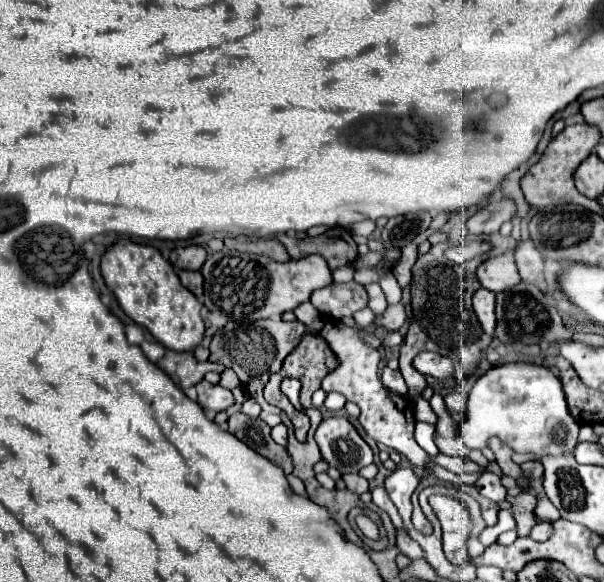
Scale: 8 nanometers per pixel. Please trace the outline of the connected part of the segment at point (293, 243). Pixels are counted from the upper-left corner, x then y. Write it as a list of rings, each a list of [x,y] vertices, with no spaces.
[[[329,230],[321,236],[315,236],[315,238],[307,236],[303,240],[287,236],[287,234],[279,234],[277,238],[287,248],[289,256],[293,260],[299,260],[303,256],[311,256],[311,254],[319,254],[329,262],[331,270],[345,266],[349,262],[355,262],[355,258],[357,258],[355,240],[351,238],[351,234],[347,240],[347,232],[343,232],[343,230]]]

